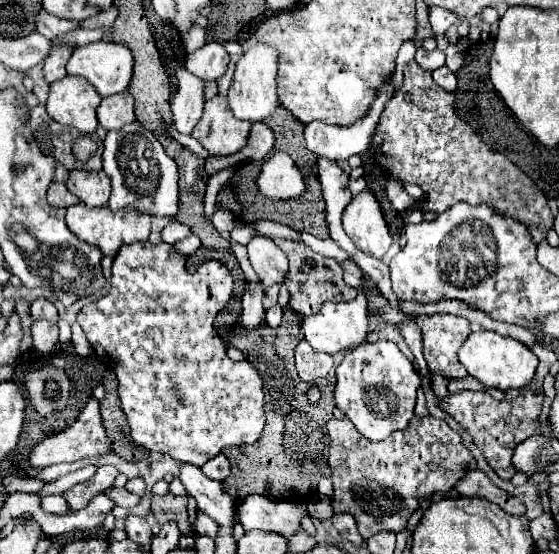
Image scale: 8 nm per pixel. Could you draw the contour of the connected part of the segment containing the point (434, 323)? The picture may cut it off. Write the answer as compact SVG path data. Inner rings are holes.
M451 314L419 316L417 324L423 334L423 354L429 370L449 380L465 378L467 370L459 362L457 352L471 334L471 324Z

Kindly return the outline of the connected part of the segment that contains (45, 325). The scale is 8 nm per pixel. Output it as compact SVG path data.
M33 322L31 326L31 340L33 340L33 350L39 354L49 354L57 342L59 328L57 322Z

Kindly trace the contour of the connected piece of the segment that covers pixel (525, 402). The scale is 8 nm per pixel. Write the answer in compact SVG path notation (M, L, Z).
M523 388L521 394L515 400L503 400L497 402L493 400L487 392L459 392L459 394L449 394L445 402L439 402L439 406L451 414L463 428L469 430L469 434L475 438L475 444L483 450L489 466L505 480L509 480L515 474L515 468L511 466L511 454L513 448L527 440L533 434L539 434L539 414L541 414L541 404L543 404L543 394L533 390L533 388Z

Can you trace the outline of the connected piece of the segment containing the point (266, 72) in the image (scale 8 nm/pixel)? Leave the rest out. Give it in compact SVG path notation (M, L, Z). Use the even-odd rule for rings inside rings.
M255 44L253 48L249 48L239 58L239 62L235 64L233 82L231 82L231 88L229 88L229 94L227 94L229 108L233 110L235 118L249 120L249 122L261 122L267 116L271 116L271 112L279 106L275 74L277 74L277 54L269 46Z

